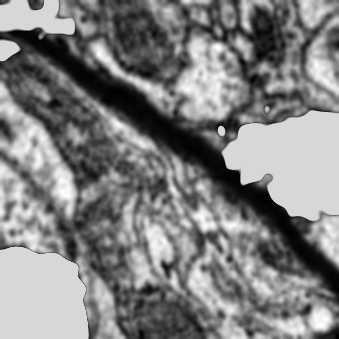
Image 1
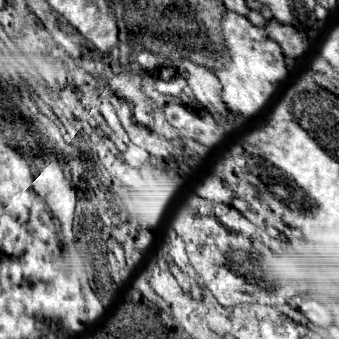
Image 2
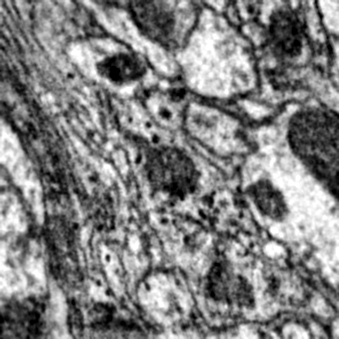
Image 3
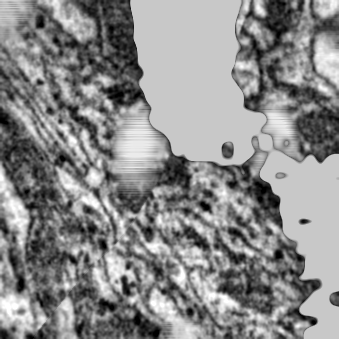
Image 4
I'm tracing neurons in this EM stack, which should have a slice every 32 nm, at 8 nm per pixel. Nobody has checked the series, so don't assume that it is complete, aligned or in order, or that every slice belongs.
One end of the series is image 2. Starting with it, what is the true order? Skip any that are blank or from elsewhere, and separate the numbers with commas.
2, 4, 1, 3

